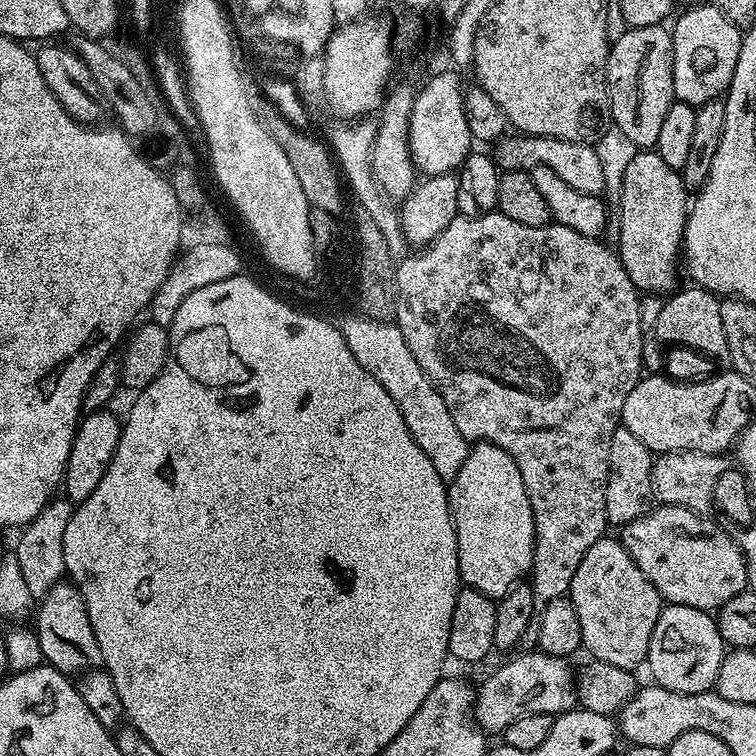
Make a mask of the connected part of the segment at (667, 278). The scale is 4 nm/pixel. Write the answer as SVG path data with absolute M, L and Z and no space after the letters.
M640 150L622 179L622 236L618 255L630 282L641 293L664 292L677 287L676 264L682 260L684 227L688 221L690 189L677 169L666 166L654 150Z

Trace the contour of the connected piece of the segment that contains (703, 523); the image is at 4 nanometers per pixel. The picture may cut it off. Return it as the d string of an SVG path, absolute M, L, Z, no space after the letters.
M660 504L654 508L623 525L618 539L634 558L638 570L650 578L661 601L711 613L748 588L744 552L721 525L720 529L708 520L712 518L682 506Z

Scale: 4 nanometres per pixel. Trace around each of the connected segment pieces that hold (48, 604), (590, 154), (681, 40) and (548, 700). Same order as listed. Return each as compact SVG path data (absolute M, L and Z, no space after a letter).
M71 582L55 584L39 601L34 612L34 633L41 644L41 654L53 668L65 674L83 674L101 667L104 663L102 650L98 650L98 638L90 626L90 614L86 614L86 602L80 589Z
M508 134L495 141L494 159L497 168L510 172L530 170L534 166L550 166L566 186L574 186L582 194L600 196L604 192L602 165L598 154L591 143L570 142L562 138L549 136L525 136L523 134Z
M715 3L696 4L693 8L688 8L680 17L675 17L676 25L671 25L672 34L672 91L675 99L681 104L699 106L719 100L727 93L728 87L732 85L734 70L738 66L738 54L740 53L740 41L742 39L741 29L726 18L716 8Z
M524 650L521 651L521 653L521 656L513 655L511 658L508 658L513 658L513 660L508 660L501 666L501 668L494 669L493 672L481 682L480 688L478 684L478 687L475 689L476 703L474 705L474 711L476 713L476 722L485 733L491 734L491 732L496 732L496 734L503 734L506 730L506 726L510 726L510 722L514 722L514 718L522 718L522 714L546 714L547 716L555 718L562 712L570 711L577 703L578 697L576 694L576 685L574 683L574 672L571 672L571 670L568 669L569 661L565 659L565 657L551 656L550 654L546 654L545 652L541 652L539 650Z

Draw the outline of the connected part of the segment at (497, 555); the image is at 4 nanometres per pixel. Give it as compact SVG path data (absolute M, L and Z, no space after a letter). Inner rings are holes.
M476 442L469 447L462 470L458 470L447 490L456 527L460 579L467 587L497 601L532 571L536 527L522 474L506 450Z

